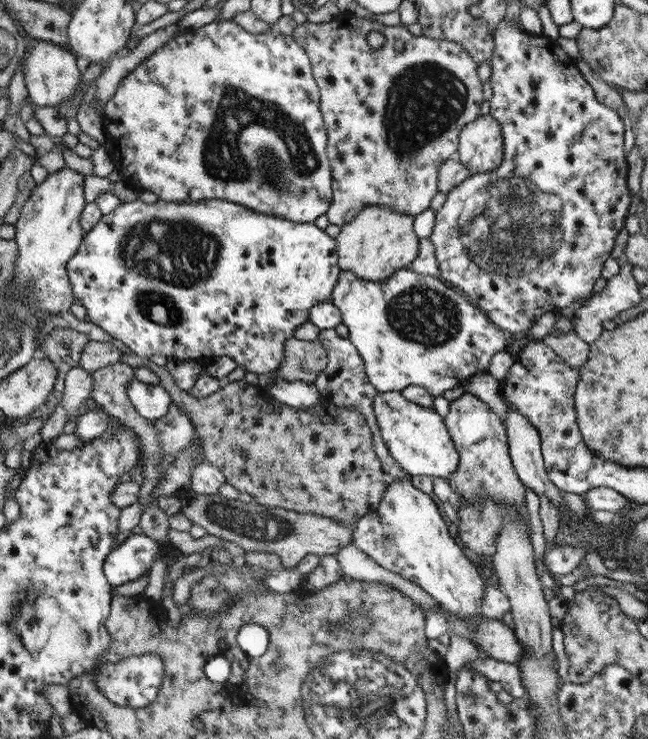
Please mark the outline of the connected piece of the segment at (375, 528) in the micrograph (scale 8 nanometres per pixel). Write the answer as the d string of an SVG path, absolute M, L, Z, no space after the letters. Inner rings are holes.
M389 479L382 501L373 514L358 519L354 527L352 542L356 548L386 570L420 586L444 607L446 614L450 611L468 623L476 618L476 625L478 617L484 617L484 576L476 567L476 561L470 561L450 535L434 496L418 490L411 479Z

